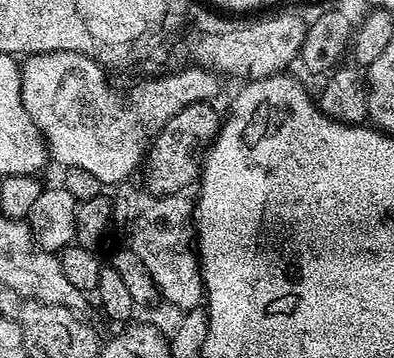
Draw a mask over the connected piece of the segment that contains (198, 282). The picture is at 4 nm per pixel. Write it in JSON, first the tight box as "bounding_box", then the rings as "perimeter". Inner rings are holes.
{"bounding_box":[131,193,203,311],"perimeter":[[[188,193],[167,194],[153,200],[141,216],[134,222],[131,231],[131,249],[135,256],[147,268],[151,280],[157,286],[158,295],[166,298],[173,306],[178,306],[178,311],[195,310],[203,302],[203,283],[201,271],[198,269],[199,262],[196,257],[189,255],[191,250],[191,231],[195,226],[195,202]]]}

